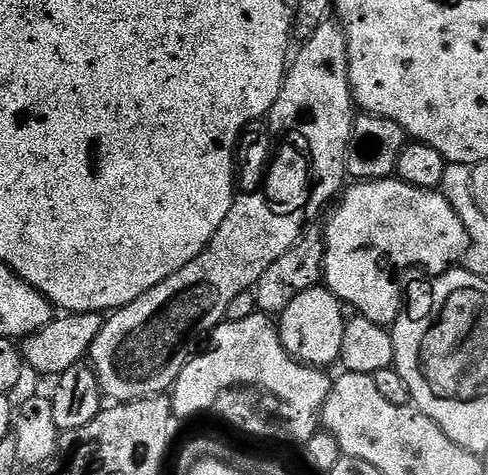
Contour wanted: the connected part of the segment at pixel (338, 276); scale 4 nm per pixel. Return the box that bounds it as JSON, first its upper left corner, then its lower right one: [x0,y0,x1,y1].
[324,179,470,327]

